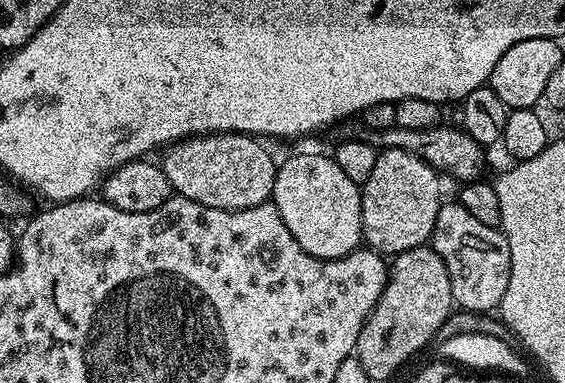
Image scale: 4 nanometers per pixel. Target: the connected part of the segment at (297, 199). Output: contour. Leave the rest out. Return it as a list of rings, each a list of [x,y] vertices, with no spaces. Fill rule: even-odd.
[[[328,154],[293,155],[286,163],[282,162],[277,169],[271,201],[279,209],[279,217],[283,217],[283,225],[287,225],[291,237],[295,237],[311,257],[338,259],[362,246],[360,186],[351,181],[351,177],[346,177]]]

